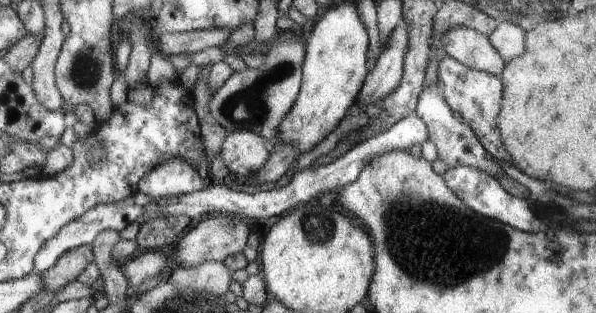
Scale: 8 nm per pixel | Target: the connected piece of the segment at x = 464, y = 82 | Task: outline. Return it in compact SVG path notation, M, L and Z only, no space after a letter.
M449 57L438 65L437 83L442 87L443 96L451 110L458 112L466 123L476 132L482 145L499 162L511 162L509 154L501 140L501 131L498 125L498 114L502 107L504 84L499 75L469 68L456 58Z

